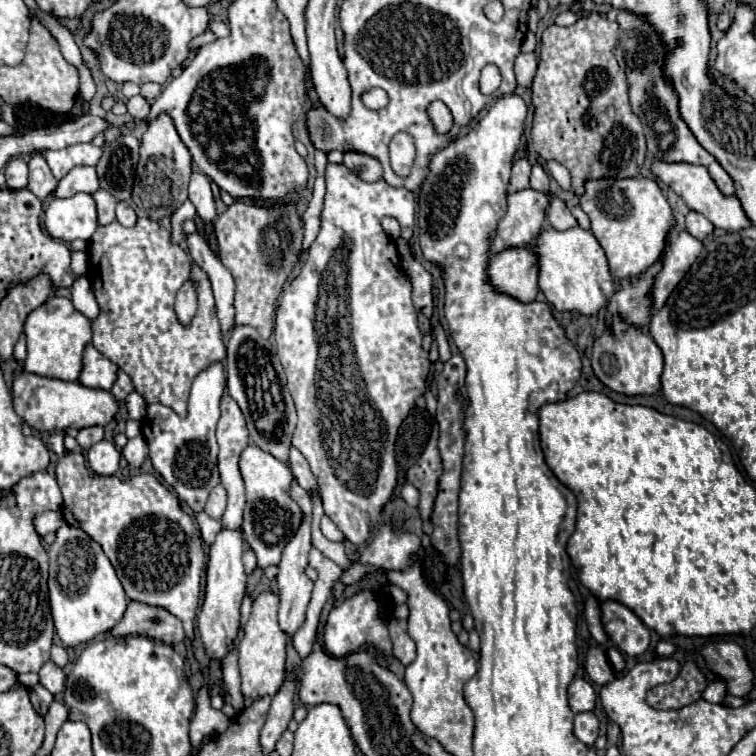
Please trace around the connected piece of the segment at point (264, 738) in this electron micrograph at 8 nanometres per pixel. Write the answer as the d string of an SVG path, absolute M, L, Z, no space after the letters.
M289 672L283 680L283 686L273 696L273 702L271 702L271 708L267 714L267 722L261 730L261 746L263 746L265 754L275 750L275 742L279 740L283 730L287 730L287 724L293 718L295 688L297 688L297 678L293 672Z

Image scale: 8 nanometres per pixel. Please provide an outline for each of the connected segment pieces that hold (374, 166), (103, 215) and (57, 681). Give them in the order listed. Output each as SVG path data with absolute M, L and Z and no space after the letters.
M345 152L345 162L343 162L351 172L361 176L365 182L377 182L381 180L381 164L379 160L365 156L365 154L355 154L355 152Z
M97 190L93 194L93 200L97 204L97 218L99 218L99 226L105 226L105 224L111 224L115 220L115 206L117 206L117 200L105 192L105 190Z
M47 660L43 666L41 666L41 672L39 672L39 684L45 686L49 692L57 694L65 688L65 674L62 668L59 668L55 662Z

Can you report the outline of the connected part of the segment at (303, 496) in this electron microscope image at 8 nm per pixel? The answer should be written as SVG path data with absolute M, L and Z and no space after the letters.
M293 482L293 490L291 490L293 500L301 506L303 510L303 524L297 530L295 538L285 546L283 550L283 558L279 564L279 574L277 574L277 588L279 588L279 628L293 638L295 632L303 626L305 622L305 612L311 600L311 590L313 590L313 582L305 576L305 566L307 566L307 554L311 550L311 500L307 496L307 492Z

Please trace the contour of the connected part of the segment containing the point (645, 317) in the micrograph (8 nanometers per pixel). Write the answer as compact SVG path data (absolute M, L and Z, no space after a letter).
M661 260L651 266L645 274L641 274L635 282L631 280L621 280L619 290L609 302L607 308L607 324L611 324L611 318L619 314L623 320L635 324L635 326L645 326L651 320L651 298L649 290L653 284L655 274L661 270Z

